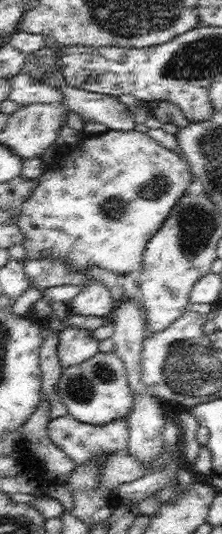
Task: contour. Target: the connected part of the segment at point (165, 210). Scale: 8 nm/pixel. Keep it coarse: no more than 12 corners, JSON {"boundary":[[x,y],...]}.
{"boundary":[[143,131],[38,179],[28,259],[137,275],[195,179]]}

